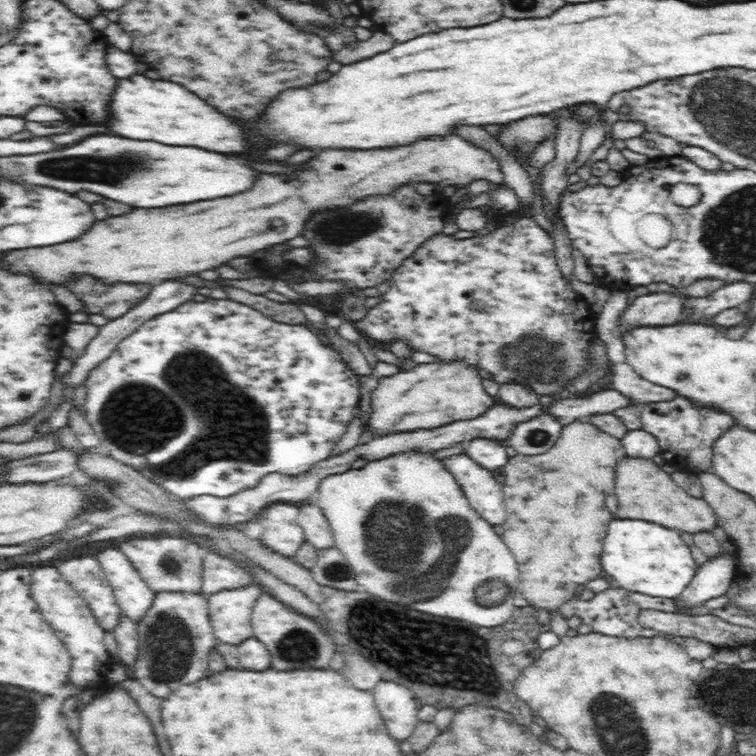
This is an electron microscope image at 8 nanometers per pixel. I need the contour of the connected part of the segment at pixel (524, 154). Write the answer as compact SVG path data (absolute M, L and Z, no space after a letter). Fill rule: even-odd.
M554 112L521 118L500 126L500 132L494 136L501 148L508 150L520 166L528 166L538 144L556 139L558 134L558 116Z

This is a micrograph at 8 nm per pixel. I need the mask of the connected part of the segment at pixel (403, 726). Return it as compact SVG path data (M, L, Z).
M380 682L374 688L374 698L390 736L396 742L409 740L418 724L418 702L412 691L395 682Z

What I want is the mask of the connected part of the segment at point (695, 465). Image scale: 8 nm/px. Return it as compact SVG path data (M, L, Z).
M680 397L643 405L640 420L641 429L658 441L660 456L669 464L679 466L679 470L683 473L693 473L696 476L702 472L712 472L712 457L714 457L716 442L724 432L732 428L732 423L735 422L731 416L723 412L695 408Z

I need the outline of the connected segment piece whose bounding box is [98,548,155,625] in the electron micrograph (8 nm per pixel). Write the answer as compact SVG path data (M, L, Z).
M104 550L98 556L98 562L110 587L114 589L116 601L135 625L142 622L148 610L154 604L154 594L146 587L138 571L120 550Z

